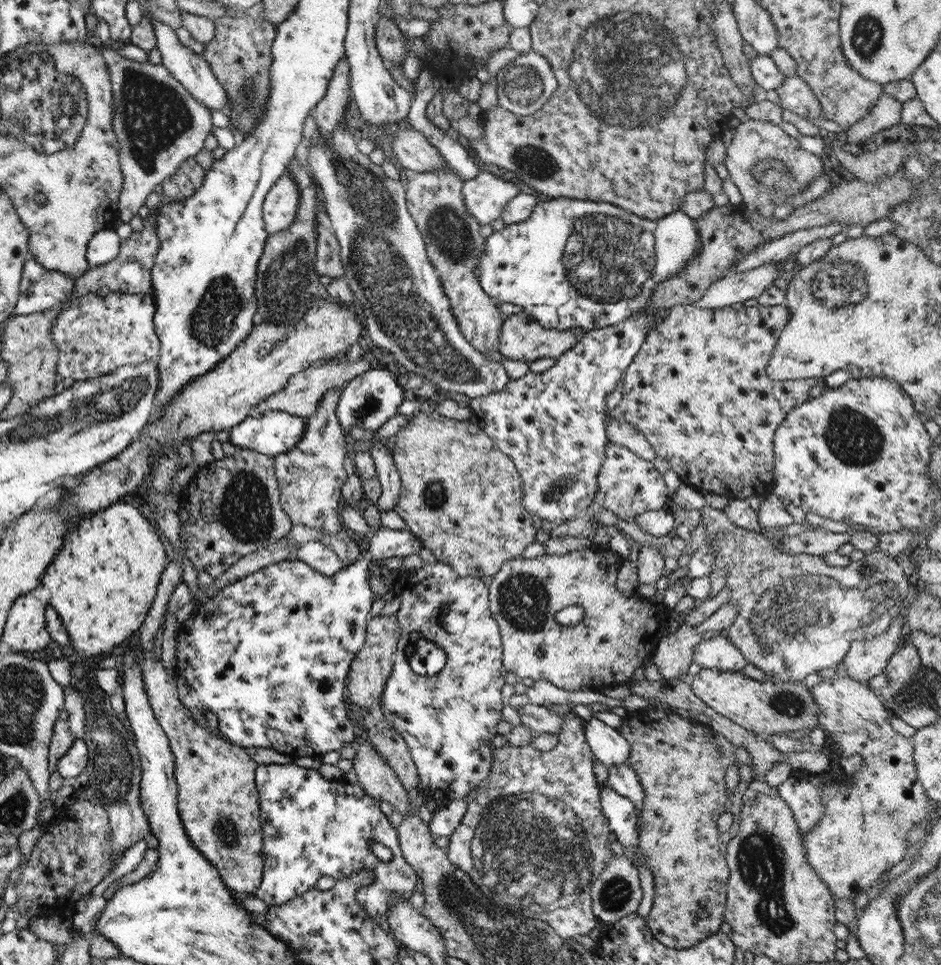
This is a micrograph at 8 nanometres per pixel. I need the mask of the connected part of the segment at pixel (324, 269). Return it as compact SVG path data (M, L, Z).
M326 219L319 222L315 228L317 246L315 246L314 272L317 276L329 276L340 279L343 267L339 262L339 243L330 231Z

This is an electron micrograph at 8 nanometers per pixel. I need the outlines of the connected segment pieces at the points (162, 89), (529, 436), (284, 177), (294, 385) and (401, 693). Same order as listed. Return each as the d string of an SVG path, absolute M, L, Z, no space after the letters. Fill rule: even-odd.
M103 45L98 49L109 71L112 125L120 148L122 187L117 218L128 223L137 214L139 206L144 205L153 188L167 180L181 162L203 148L213 121L207 108L195 100L163 65L125 59L117 55L113 45Z
M638 311L620 324L585 331L577 344L554 359L554 364L546 371L527 371L518 379L509 381L499 392L485 398L470 400L471 420L505 453L515 465L522 480L521 506L531 515L554 524L555 520L569 520L580 516L587 506L593 505L597 492L597 473L605 458L608 443L603 421L607 414L605 402L621 375L639 350L647 332L653 327L650 312Z
M288 172L283 173L265 193L262 202L262 221L268 234L284 230L293 222L298 196L298 188Z
M338 359L333 362L326 362L321 365L317 365L316 368L307 367L293 374L285 381L285 388L281 388L281 392L275 392L271 396L267 396L265 400L261 400L251 410L249 416L259 416L267 412L268 410L280 410L293 416L300 416L301 418L307 418L314 413L317 408L317 404L321 402L321 398L325 396L327 390L331 388L344 388L344 386L357 375L362 372L368 371L369 363L365 359L357 359L353 362L346 361L346 359Z
M435 562L431 564L423 563L417 570L398 570L397 579L394 580L391 589L395 593L395 596L400 596L401 598L399 608L395 613L400 628L400 637L396 642L396 651L393 653L391 672L385 681L381 693L381 712L386 722L394 728L395 733L403 738L403 743L405 743L405 747L409 751L411 761L413 761L413 765L415 765L415 769L417 770L417 777L419 777L417 778L418 783L416 786L418 793L423 796L424 800L435 799L442 801L443 804L447 804L449 801L455 801L455 799L471 795L476 786L487 777L487 773L491 769L491 749L487 749L489 747L487 743L497 735L495 726L497 726L497 722L501 719L501 707L504 706L499 695L499 690L501 690L501 686L504 684L503 678L506 672L502 665L502 646L498 626L488 609L488 586L485 586L480 578L459 576L456 572L453 572L453 569L449 565ZM413 631L420 632L423 639L430 640L433 644L444 650L446 661L443 668L437 674L433 676L418 675L409 668L408 662L403 656L403 648L409 642L408 634Z

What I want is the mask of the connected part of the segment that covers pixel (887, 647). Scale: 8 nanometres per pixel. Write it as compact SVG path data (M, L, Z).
M904 606L894 616L894 620L883 634L878 634L867 641L851 641L843 660L847 676L861 684L868 684L870 678L884 670L889 657L897 650L897 644L905 638L903 612Z

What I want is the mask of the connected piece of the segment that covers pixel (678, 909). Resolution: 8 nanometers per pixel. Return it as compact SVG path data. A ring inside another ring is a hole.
M658 708L639 709L633 711L626 711L625 715L620 718L621 724L617 729L618 734L629 744L629 758L627 758L627 765L635 772L639 784L643 787L643 803L641 808L638 808L636 830L638 836L638 847L641 854L644 856L645 866L651 871L651 877L653 882L654 897L650 911L647 914L644 921L651 931L651 934L658 940L663 946L673 949L686 949L695 946L700 940L711 936L712 934L719 932L719 926L724 922L723 920L723 907L725 906L726 885L728 884L728 866L726 865L725 851L726 844L737 834L739 826L739 812L741 809L741 798L745 789L749 787L752 779L752 771L749 764L735 764L735 756L733 755L734 747L727 741L721 734L713 731L709 725L704 725L691 718L683 718L667 710L661 710ZM729 766L737 766L739 770L739 780L737 780L737 786L731 790L731 795L727 795L725 792L725 771ZM721 813L731 814L733 818L731 826L727 831L720 832L717 829L717 819Z

